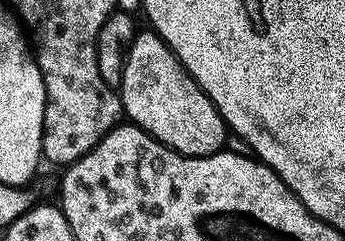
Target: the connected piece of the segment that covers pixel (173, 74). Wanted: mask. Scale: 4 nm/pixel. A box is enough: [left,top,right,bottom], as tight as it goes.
[119,32,231,157]

